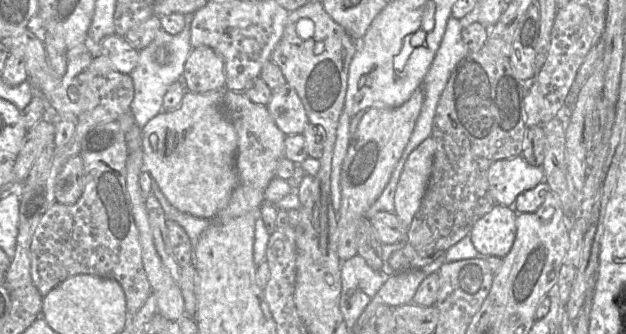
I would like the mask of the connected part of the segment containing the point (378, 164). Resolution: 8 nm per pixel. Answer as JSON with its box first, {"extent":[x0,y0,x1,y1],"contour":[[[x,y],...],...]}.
{"extent":[337,87,424,261],"contour":[[[422,87],[397,108],[370,108],[361,118],[352,135],[342,164],[340,187],[341,207],[337,214],[338,246],[341,261],[357,254],[356,230],[358,221],[380,197],[390,181],[393,170],[408,144],[424,101]]]}

